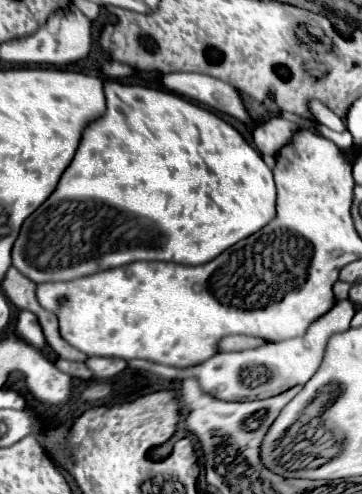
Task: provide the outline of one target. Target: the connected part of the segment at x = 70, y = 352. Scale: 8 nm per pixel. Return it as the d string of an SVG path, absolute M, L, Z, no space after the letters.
M47 331L45 333L45 339L47 339L47 345L57 353L57 357L61 359L69 359L69 361L87 361L87 355L77 351L75 347L71 347L69 343L65 343L57 331Z

